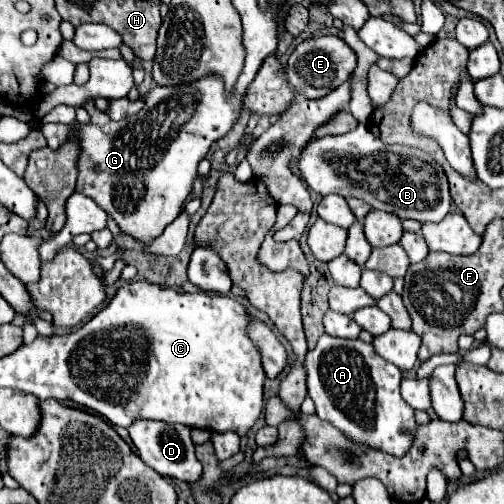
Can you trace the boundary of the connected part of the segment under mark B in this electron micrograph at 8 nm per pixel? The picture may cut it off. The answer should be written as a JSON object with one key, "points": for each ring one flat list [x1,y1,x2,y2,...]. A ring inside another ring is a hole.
{"points":[[360,122,348,134,308,142,298,158,298,172,316,194,356,196,376,210,394,212,398,218,418,220,420,224,440,222,452,206,446,174,432,156,412,146,382,144,368,130,366,122]]}

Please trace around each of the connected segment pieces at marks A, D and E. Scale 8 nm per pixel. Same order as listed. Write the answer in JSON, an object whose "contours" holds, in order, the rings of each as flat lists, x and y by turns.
{"contours":[[[322,334,316,348,306,354,306,372,308,372,308,394,316,404,316,414,320,420,326,420,332,426,340,428,340,432,344,432,344,436,348,436,348,440,352,440,354,444,366,444,368,448,376,448,392,456,404,456,404,452,408,452,418,422,414,420,414,410,400,396,402,372,394,364,380,360,372,344]],[[140,420,128,428,130,438,134,446,140,452,140,458,144,464,154,468,162,476,178,478,184,482,196,482,202,476,202,464,198,462,194,454,194,444,190,440,190,428,182,424,168,424,168,422,158,422,158,420]],[[318,36,300,42,286,64,288,84,306,98,322,98,356,70,356,54,340,36]]]}

